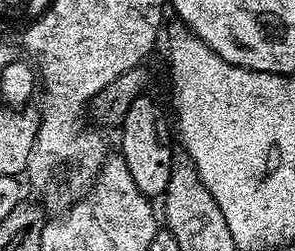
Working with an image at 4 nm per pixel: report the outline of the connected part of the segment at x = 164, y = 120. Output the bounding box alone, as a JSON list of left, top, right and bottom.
[119,93,175,201]

